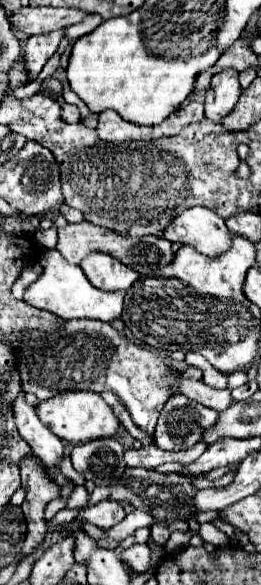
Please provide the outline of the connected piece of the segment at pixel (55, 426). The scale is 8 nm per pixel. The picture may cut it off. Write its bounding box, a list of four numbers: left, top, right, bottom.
[37,392,119,444]

